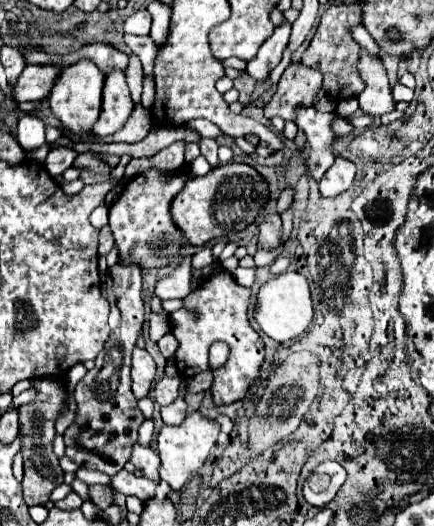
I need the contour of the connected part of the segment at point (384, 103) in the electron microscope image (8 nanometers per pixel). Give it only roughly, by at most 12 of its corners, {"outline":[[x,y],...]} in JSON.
{"outline":[[361,50],[359,72],[367,84],[357,98],[369,116],[393,112],[395,100],[383,62]]}

